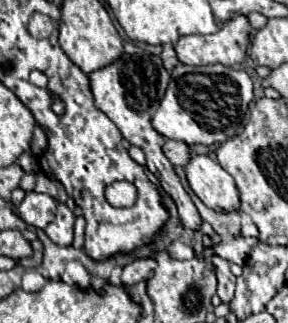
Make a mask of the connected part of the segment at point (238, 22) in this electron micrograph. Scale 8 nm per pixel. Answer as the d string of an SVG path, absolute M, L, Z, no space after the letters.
M237 16L223 24L223 28L215 34L181 36L175 44L175 52L183 64L205 66L219 62L223 66L235 66L241 64L247 54L251 32L247 18Z

